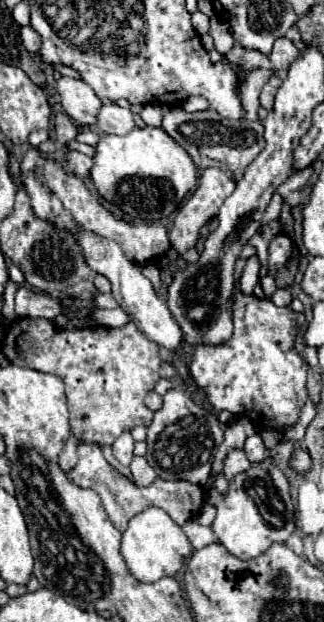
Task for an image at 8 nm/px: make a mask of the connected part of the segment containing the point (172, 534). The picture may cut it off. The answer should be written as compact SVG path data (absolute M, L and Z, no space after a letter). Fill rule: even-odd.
M147 507L135 515L121 537L121 555L129 571L143 583L155 583L165 575L173 577L187 563L191 553L193 547L183 529L159 507Z

